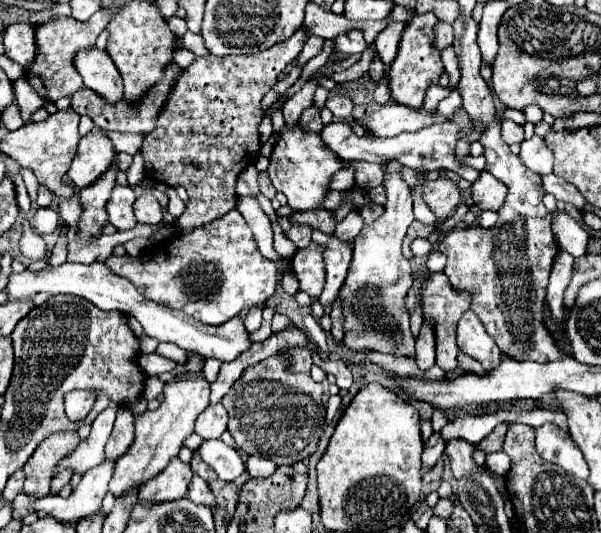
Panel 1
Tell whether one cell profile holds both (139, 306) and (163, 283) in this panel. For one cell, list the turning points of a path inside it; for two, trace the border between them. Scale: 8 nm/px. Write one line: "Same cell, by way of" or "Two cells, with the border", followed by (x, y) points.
Two cells, with the border (106, 263), (113, 273), (119, 274), (121, 277), (131, 281), (145, 299), (170, 308), (178, 308), (183, 313), (198, 319), (201, 323)

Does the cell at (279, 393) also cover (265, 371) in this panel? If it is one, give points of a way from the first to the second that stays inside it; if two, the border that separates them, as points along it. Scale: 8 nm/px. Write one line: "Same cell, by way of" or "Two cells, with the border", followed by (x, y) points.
Same cell, by way of (280, 391), (284, 379)

